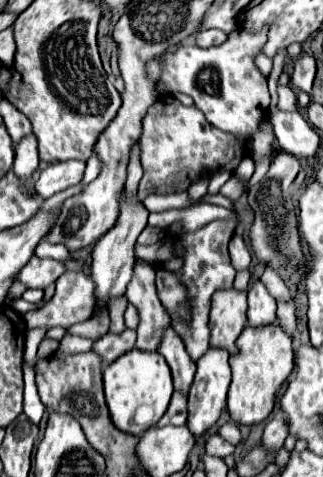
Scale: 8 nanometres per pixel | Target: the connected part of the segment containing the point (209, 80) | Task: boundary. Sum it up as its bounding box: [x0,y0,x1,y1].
[159,30,271,140]

